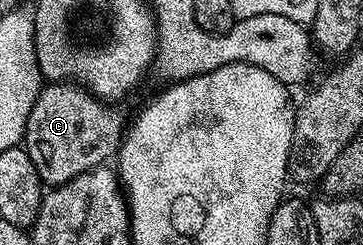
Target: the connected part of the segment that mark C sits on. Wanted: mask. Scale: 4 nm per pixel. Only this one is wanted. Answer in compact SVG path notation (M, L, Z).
M70 81L47 82L38 92L32 113L28 113L24 146L47 188L103 166L106 158L117 152L124 138L124 122L110 107L113 106L109 102L89 94L85 86Z

